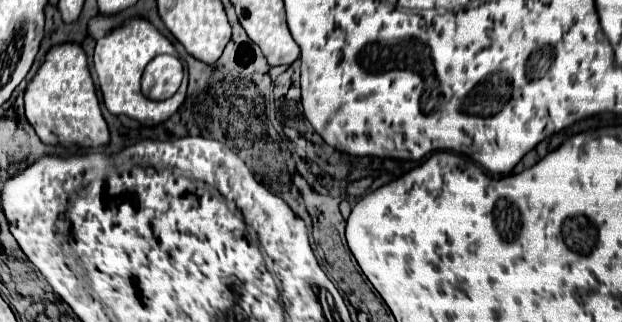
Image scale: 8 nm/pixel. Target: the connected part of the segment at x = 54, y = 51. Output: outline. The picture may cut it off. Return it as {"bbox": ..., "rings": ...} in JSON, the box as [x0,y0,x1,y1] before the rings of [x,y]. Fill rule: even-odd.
{"bbox":[24,42,108,148],"rings":[[[64,42],[52,46],[34,78],[24,92],[26,118],[44,144],[78,144],[84,148],[108,144],[108,126],[102,118],[96,90],[90,78],[86,52],[78,42]]]}

